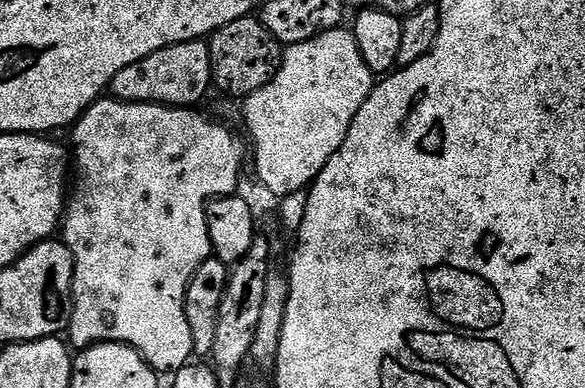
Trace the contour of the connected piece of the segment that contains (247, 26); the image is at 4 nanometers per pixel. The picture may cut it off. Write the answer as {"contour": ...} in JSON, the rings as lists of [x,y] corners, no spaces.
{"contour":[[[249,16],[234,20],[234,24],[226,24],[211,35],[208,51],[212,57],[212,81],[215,89],[243,100],[249,94],[258,92],[258,88],[262,88],[275,76],[280,68],[282,43],[260,23],[259,17]]]}

